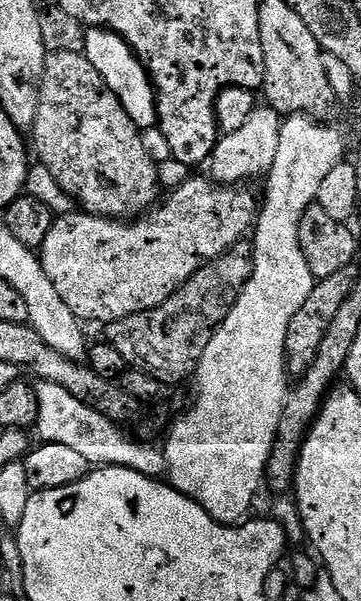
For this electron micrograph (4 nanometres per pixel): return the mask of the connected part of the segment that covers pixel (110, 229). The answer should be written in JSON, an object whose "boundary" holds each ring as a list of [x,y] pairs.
{"boundary":[[[205,175],[198,176],[195,180],[186,180],[166,201],[155,203],[154,207],[149,209],[145,214],[139,215],[137,218],[127,222],[122,218],[107,218],[104,216],[92,216],[85,210],[77,210],[78,212],[66,212],[63,216],[59,215],[55,219],[54,224],[48,230],[48,238],[44,238],[40,249],[40,259],[44,266],[44,274],[48,274],[48,279],[52,281],[52,286],[56,286],[60,298],[64,298],[64,302],[68,305],[68,310],[72,310],[72,314],[76,314],[78,319],[83,322],[95,320],[99,326],[105,326],[116,322],[120,318],[128,318],[137,312],[144,310],[152,310],[156,306],[160,306],[173,294],[180,286],[184,286],[184,282],[188,282],[192,278],[192,274],[196,274],[199,268],[203,268],[205,264],[209,264],[218,256],[231,251],[235,247],[234,244],[242,235],[249,233],[253,229],[257,219],[260,207],[259,197],[253,196],[246,186],[231,186],[228,184],[219,184],[213,179],[207,178]]]}

